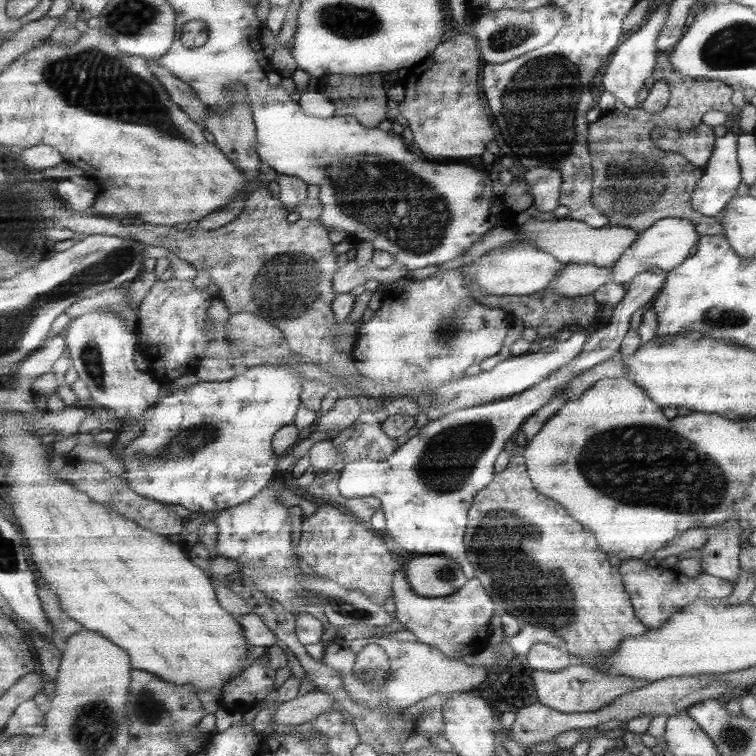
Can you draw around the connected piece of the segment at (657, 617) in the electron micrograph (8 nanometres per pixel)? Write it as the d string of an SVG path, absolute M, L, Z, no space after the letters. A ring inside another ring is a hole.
M641 558L621 560L621 574L625 578L625 590L629 590L629 596L633 598L635 616L641 624L647 626L647 630L661 628L673 614L681 612L695 600L725 600L729 594L733 594L731 584L709 574L701 572L695 578L685 578L675 570L659 570L657 566L651 568Z

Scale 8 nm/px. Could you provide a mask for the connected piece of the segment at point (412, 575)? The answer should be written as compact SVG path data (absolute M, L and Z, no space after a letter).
M415 556L407 564L407 580L417 596L447 598L461 590L469 580L465 566L443 556Z

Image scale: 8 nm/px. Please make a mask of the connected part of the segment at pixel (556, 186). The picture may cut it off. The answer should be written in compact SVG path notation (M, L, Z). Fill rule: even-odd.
M533 168L525 172L525 180L535 200L539 216L551 216L551 212L561 206L561 186L563 174L555 168Z

